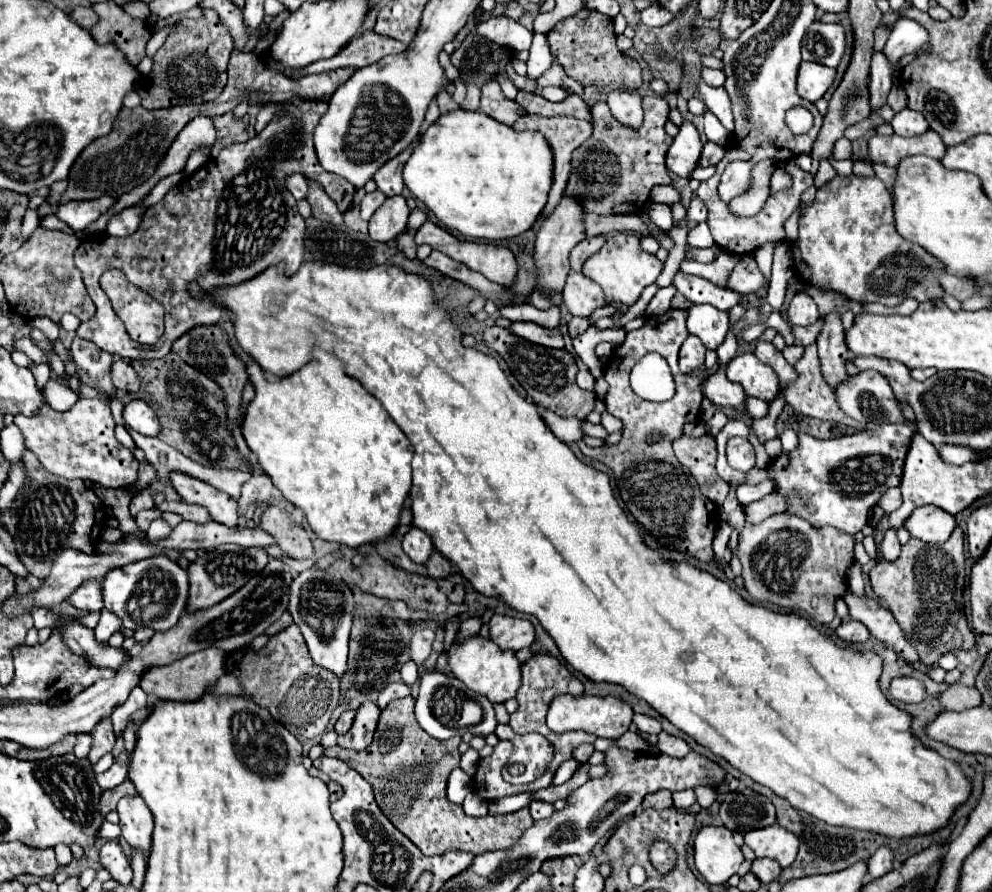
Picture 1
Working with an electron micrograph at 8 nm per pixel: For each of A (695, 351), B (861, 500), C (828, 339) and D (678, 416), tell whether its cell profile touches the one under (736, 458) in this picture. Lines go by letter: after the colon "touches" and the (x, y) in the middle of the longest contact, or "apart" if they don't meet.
A: apart
B: touches (726, 456)
C: apart
D: apart

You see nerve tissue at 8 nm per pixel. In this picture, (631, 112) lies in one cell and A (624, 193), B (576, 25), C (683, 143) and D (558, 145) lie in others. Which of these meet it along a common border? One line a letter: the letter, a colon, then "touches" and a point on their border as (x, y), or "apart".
A: touches (624, 125)
B: touches (620, 89)
C: apart
D: apart

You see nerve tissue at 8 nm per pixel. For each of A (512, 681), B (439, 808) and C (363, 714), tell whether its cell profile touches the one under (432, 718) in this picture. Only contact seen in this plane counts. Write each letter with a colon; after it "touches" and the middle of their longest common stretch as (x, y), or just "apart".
A: touches (472, 690)
B: touches (425, 730)
C: apart

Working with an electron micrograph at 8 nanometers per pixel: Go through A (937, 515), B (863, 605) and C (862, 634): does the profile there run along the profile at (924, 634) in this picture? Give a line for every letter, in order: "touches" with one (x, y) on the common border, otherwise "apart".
A: touches (935, 543)
B: touches (900, 627)
C: apart

